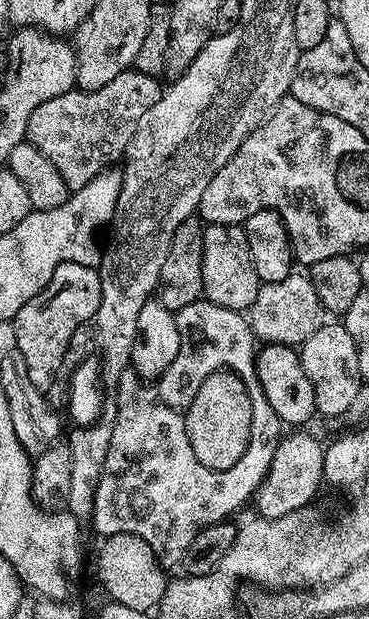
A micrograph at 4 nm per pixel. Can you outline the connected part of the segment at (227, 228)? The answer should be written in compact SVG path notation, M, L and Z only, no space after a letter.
M205 225L203 234L203 294L210 305L240 311L253 308L262 282L251 259L251 247L241 225Z

